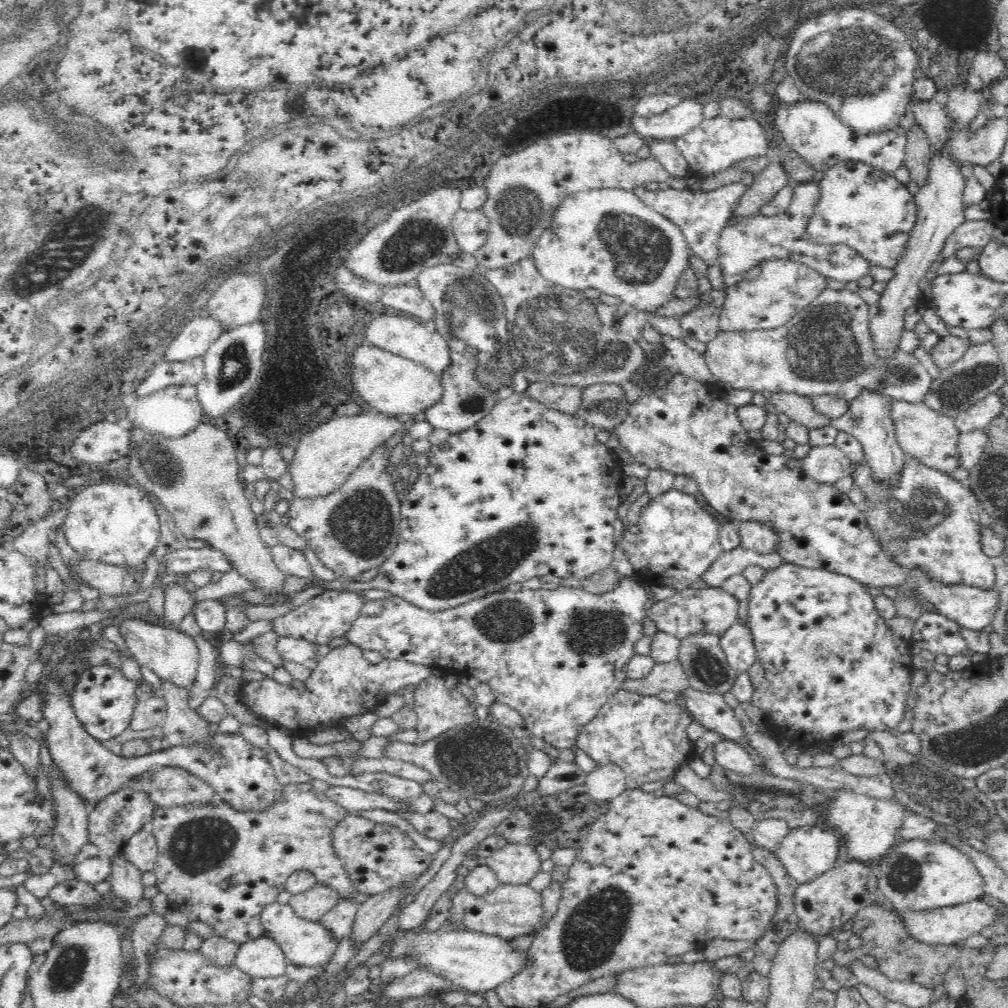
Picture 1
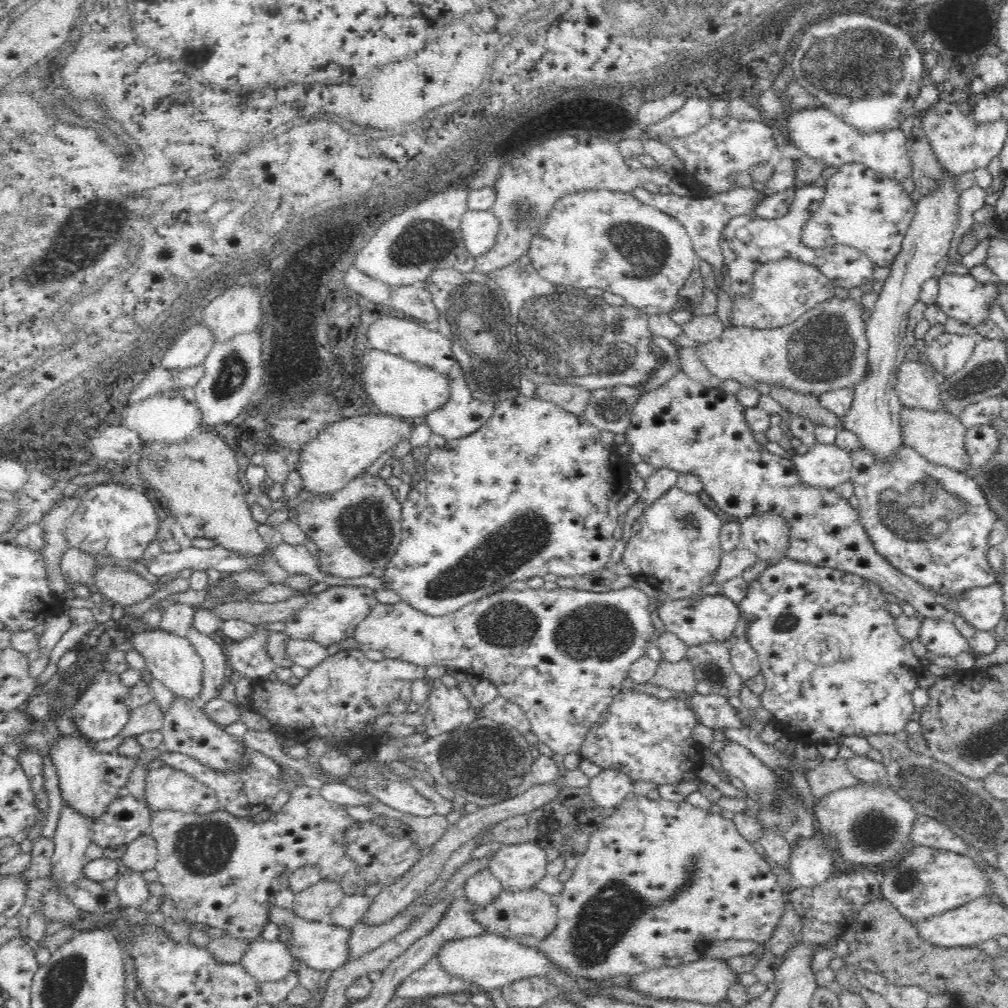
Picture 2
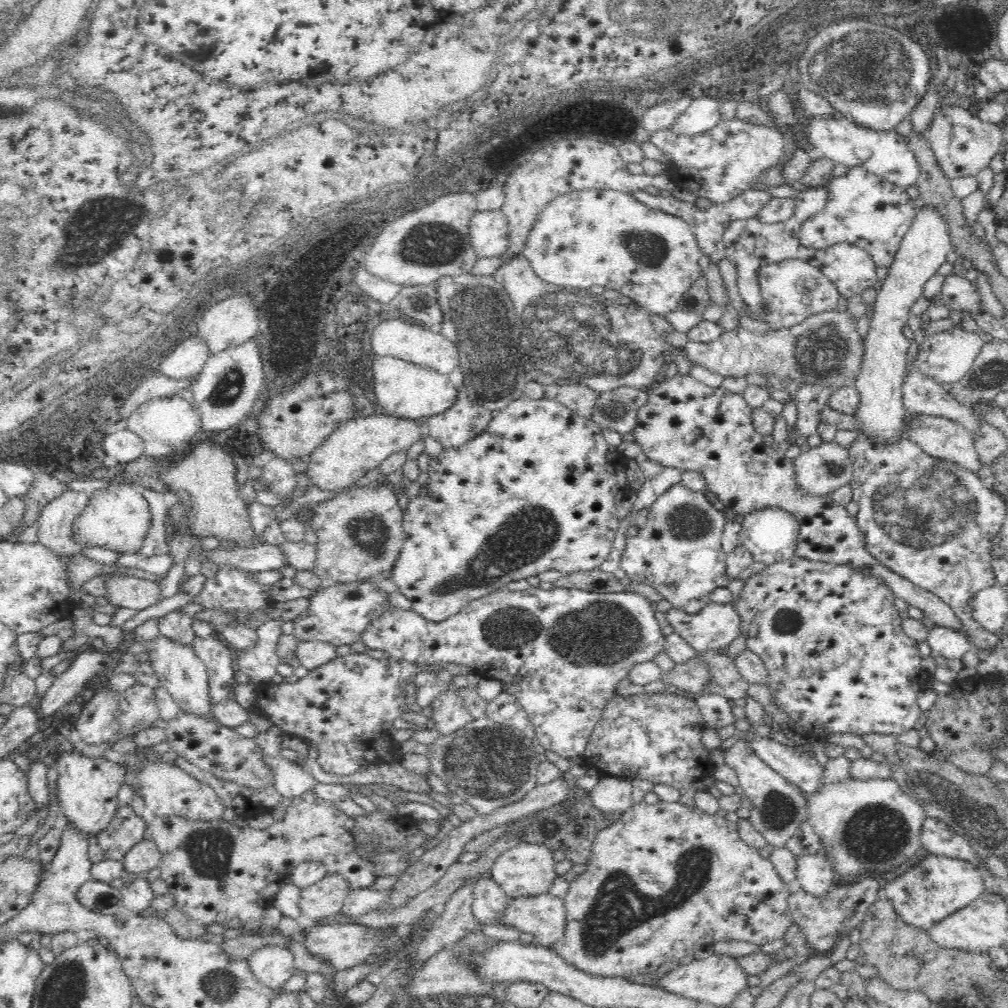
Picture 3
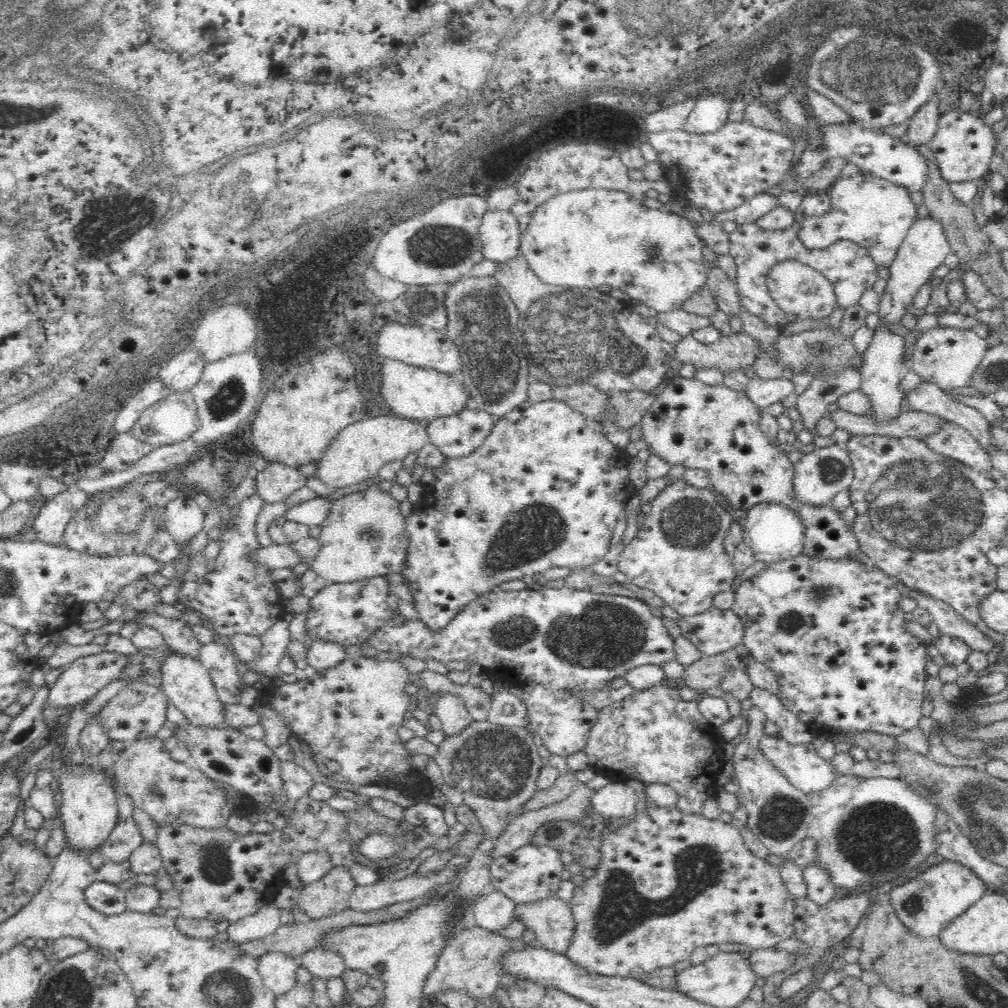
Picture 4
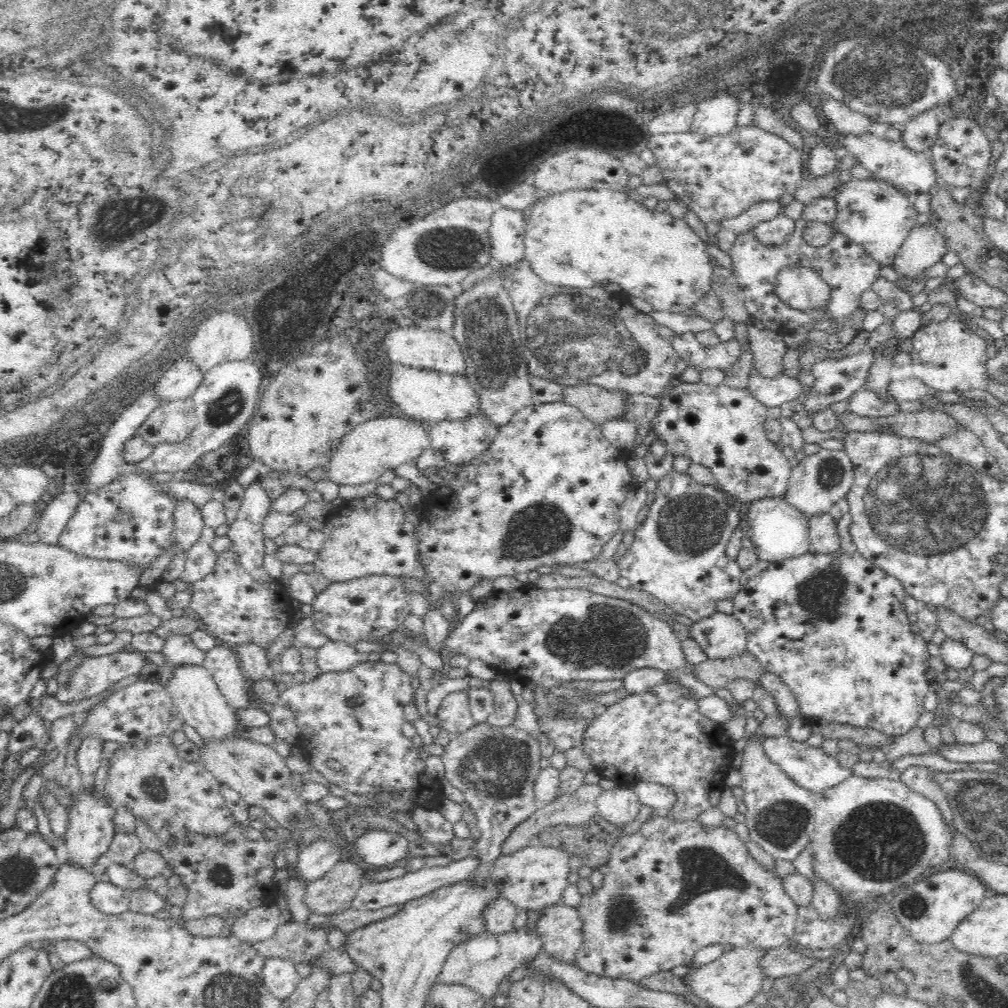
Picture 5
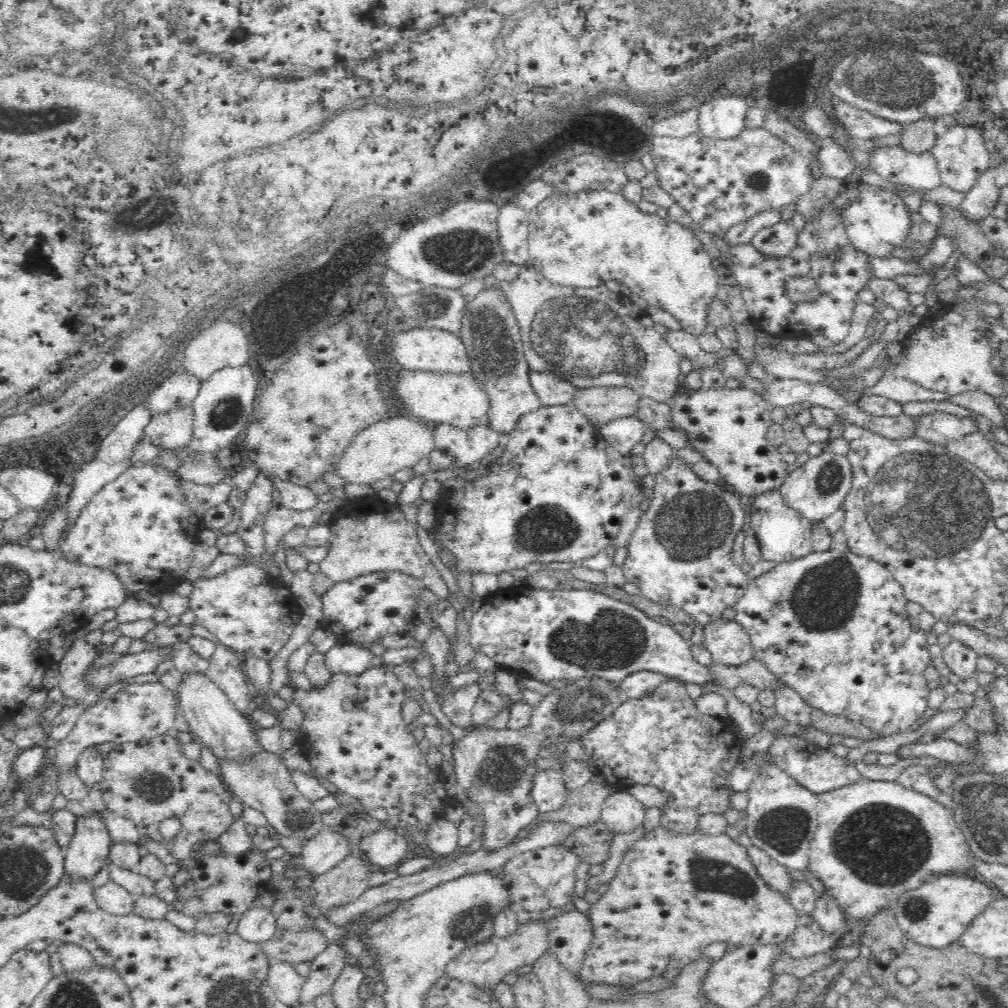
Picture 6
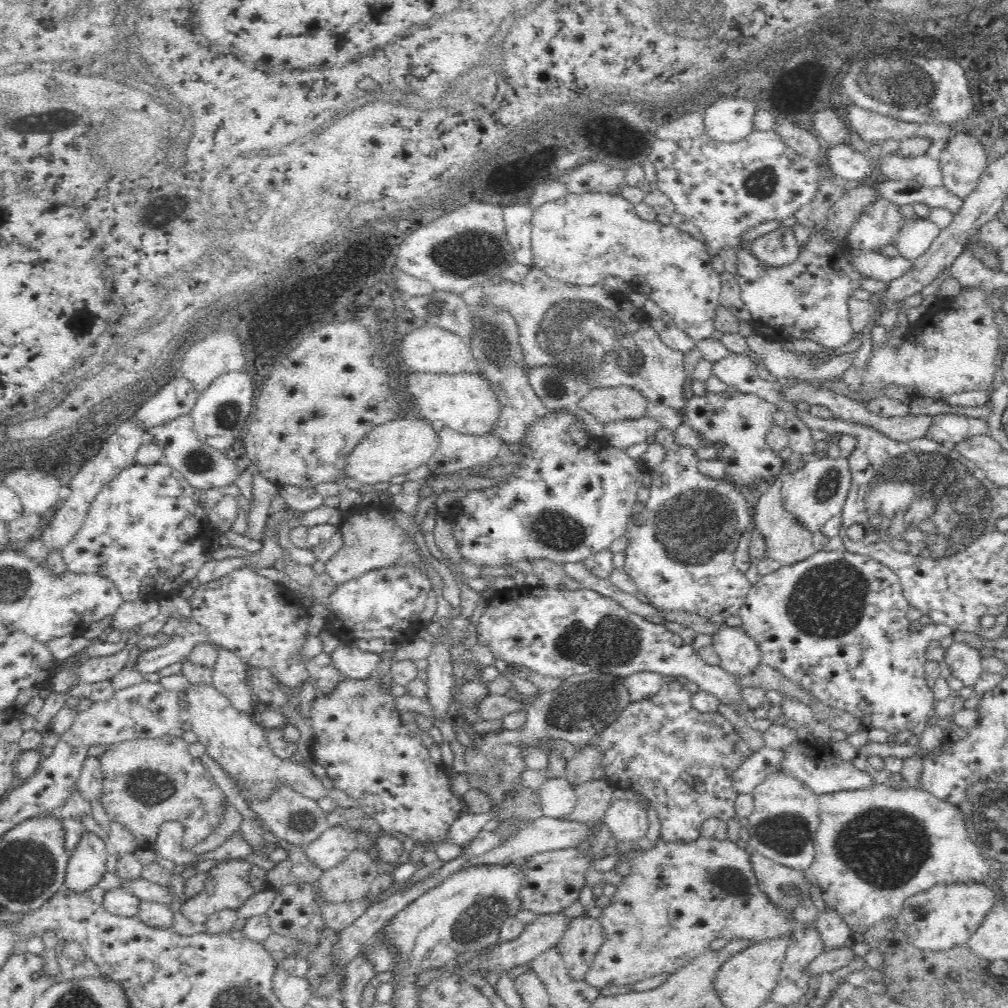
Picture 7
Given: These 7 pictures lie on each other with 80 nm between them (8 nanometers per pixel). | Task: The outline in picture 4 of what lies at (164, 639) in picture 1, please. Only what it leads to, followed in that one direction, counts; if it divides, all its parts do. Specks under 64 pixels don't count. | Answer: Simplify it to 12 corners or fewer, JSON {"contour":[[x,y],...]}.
{"contour":[[169,652],[160,688],[194,726],[227,727],[209,670]]}

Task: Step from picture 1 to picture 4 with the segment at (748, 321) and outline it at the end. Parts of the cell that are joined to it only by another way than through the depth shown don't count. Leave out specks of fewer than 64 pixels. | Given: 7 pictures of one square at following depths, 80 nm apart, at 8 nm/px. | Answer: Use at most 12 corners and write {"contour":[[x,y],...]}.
{"contour":[[796,261],[778,264],[766,287],[789,325],[823,319],[834,285]]}

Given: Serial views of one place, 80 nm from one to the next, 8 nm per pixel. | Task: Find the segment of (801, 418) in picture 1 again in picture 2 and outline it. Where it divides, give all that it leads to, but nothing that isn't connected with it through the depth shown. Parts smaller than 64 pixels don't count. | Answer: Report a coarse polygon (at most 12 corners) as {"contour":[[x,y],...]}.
{"contour":[[775,382],[769,395],[792,416],[815,426],[842,429],[842,417],[820,406],[812,394]]}

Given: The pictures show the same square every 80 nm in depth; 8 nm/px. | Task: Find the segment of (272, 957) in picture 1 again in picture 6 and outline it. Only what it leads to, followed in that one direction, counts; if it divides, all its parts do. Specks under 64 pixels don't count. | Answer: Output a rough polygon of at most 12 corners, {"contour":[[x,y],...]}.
{"contour":[[270,962],[268,986],[294,1007],[306,977],[292,963]]}

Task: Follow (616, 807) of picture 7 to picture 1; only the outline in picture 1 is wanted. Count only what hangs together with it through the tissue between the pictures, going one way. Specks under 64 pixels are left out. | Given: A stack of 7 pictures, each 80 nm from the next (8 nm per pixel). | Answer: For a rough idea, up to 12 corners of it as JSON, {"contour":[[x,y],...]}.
{"contour":[[598,764],[584,784],[594,800],[610,803],[626,790],[626,773]]}

